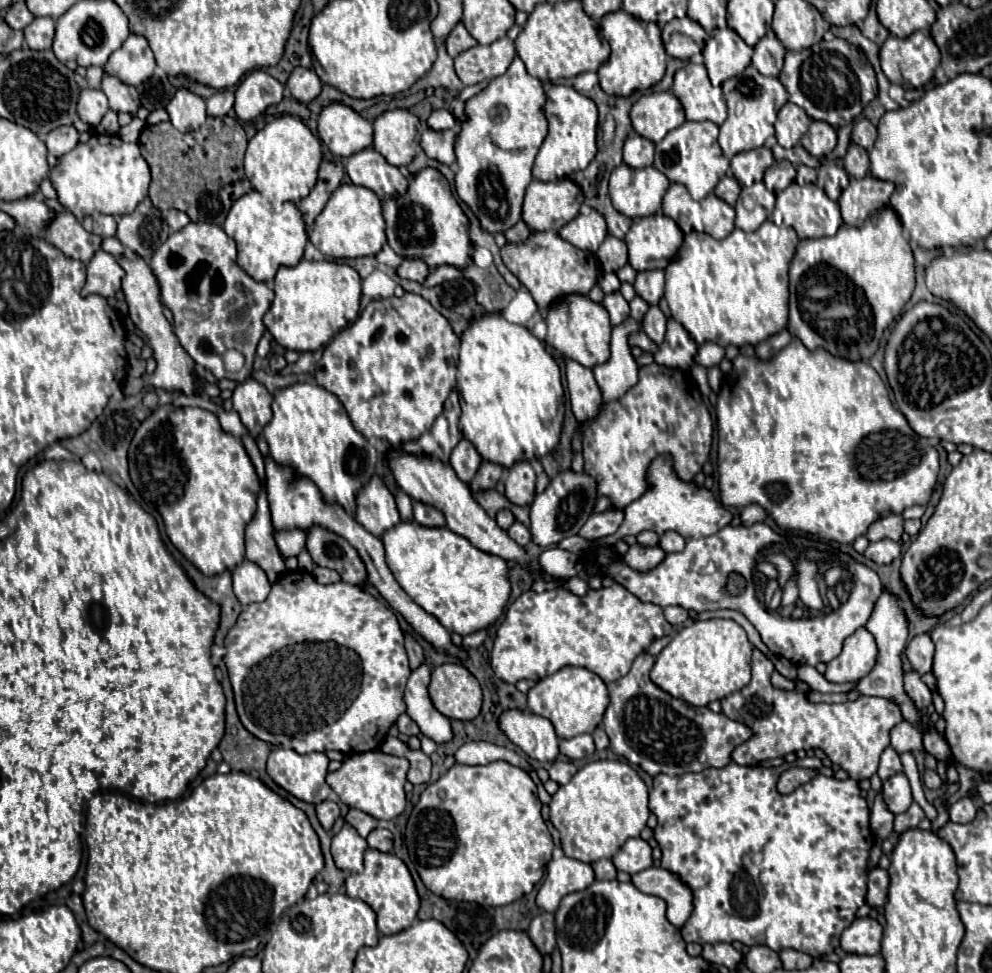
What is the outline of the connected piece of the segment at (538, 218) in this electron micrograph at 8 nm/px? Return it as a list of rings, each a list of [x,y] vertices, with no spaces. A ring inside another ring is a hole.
[[[533,180],[525,192],[523,220],[535,232],[557,232],[571,222],[583,204],[581,188],[571,180]]]

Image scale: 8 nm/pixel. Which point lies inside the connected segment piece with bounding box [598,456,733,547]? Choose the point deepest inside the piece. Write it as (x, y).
(671, 504)

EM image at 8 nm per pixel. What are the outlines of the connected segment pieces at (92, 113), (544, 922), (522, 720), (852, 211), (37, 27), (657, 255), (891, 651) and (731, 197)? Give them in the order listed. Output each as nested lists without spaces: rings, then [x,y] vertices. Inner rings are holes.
[[[89,88],[81,90],[77,112],[85,124],[91,124],[91,126],[99,124],[101,118],[107,114],[107,110],[109,110],[109,104],[101,90],[89,90]]]
[[[541,912],[537,918],[533,918],[531,928],[529,928],[527,934],[533,940],[535,948],[543,956],[551,954],[553,948],[555,948],[555,920],[553,920],[553,914]]]
[[[507,710],[501,714],[499,726],[529,758],[539,762],[553,762],[557,758],[559,738],[547,718],[531,712]]]
[[[865,176],[859,180],[851,178],[849,186],[837,200],[845,224],[861,226],[861,222],[865,222],[869,214],[875,214],[889,204],[889,196],[893,194],[893,190],[895,186],[891,182],[883,182],[873,176]]]
[[[35,18],[23,32],[31,50],[49,50],[55,36],[55,20]]]
[[[657,212],[653,216],[635,218],[629,234],[625,236],[629,264],[637,272],[663,270],[681,248],[681,242],[681,228],[671,218],[665,218],[665,214]]]
[[[883,592],[883,594],[881,594],[881,598],[879,598],[879,602],[877,602],[877,606],[875,606],[875,612],[873,612],[873,616],[871,616],[871,620],[867,622],[865,628],[873,634],[873,638],[877,640],[877,646],[879,646],[877,666],[875,666],[868,675],[859,680],[859,684],[857,684],[853,690],[857,690],[857,692],[866,696],[893,698],[893,700],[901,706],[901,712],[903,712],[903,716],[905,716],[905,720],[911,722],[911,724],[915,724],[917,728],[921,728],[921,714],[915,710],[913,702],[909,700],[909,696],[907,696],[905,690],[903,690],[901,654],[903,654],[905,646],[907,646],[907,622],[905,622],[903,612],[899,610],[897,600],[895,600],[889,592]],[[867,688],[869,688],[871,692],[869,692]],[[863,690],[865,690],[865,692],[863,692]]]
[[[723,176],[723,178],[719,180],[719,184],[715,186],[715,194],[717,194],[721,200],[729,202],[729,206],[735,206],[735,202],[737,202],[737,198],[739,198],[739,192],[741,192],[741,186],[739,186],[739,182],[737,182],[733,176]]]

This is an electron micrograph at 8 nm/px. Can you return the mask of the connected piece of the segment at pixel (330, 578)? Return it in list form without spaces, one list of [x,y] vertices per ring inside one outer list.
[[[317,566],[317,568],[313,570],[313,576],[315,576],[317,582],[321,582],[321,584],[333,584],[333,582],[339,582],[339,580],[341,580],[335,570],[331,570],[331,568],[321,568],[321,566]]]

